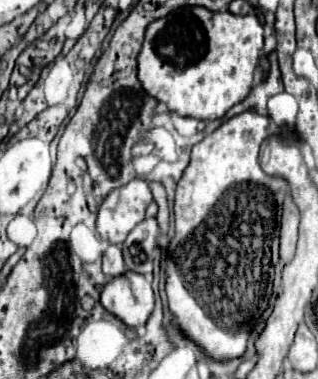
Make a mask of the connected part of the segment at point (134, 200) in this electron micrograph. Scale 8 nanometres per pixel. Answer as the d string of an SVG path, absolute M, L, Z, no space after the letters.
M135 179L127 185L113 189L97 215L97 233L101 239L121 245L131 229L145 219L145 209L153 201L149 181Z

